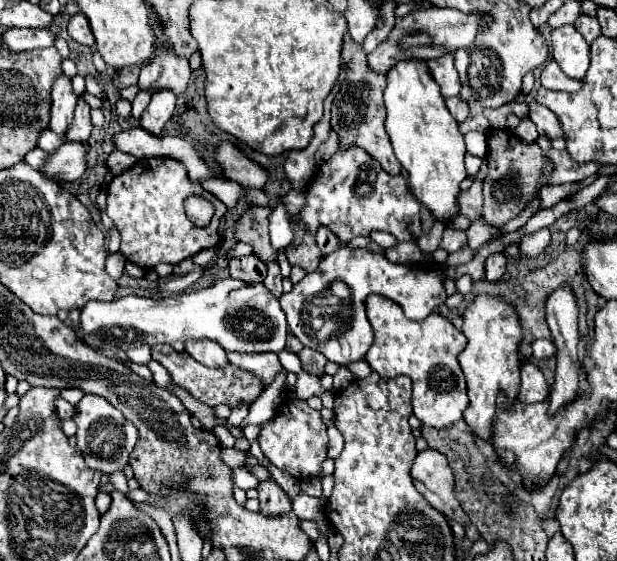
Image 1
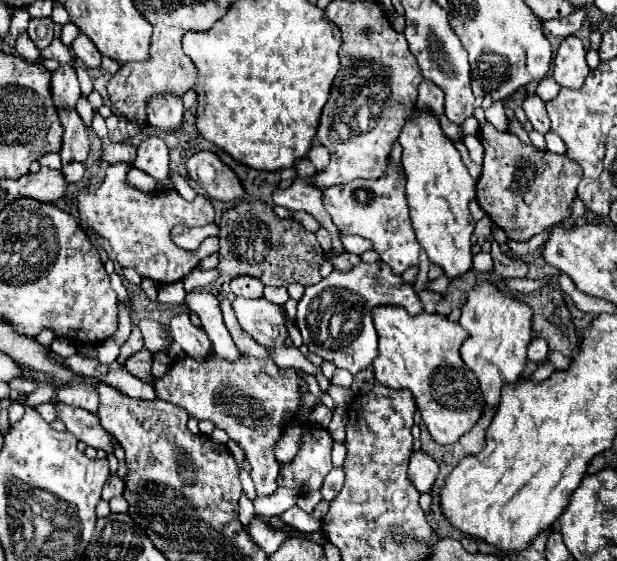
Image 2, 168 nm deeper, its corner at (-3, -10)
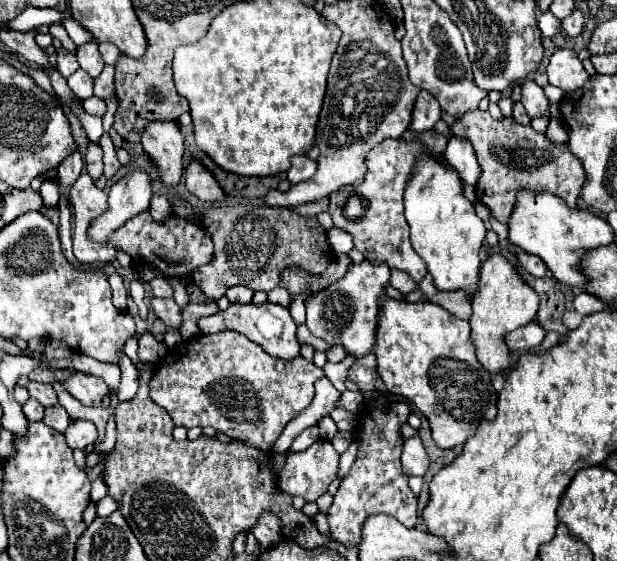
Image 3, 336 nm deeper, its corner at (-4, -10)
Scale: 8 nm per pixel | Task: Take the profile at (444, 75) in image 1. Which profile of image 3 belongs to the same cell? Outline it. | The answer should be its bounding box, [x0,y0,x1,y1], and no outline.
[409,91,441,133]

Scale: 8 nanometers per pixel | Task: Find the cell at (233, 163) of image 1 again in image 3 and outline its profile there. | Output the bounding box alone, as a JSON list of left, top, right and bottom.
[185,159,225,203]

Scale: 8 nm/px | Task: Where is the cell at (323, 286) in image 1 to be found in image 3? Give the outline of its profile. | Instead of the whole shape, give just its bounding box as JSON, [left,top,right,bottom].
[305,261,389,359]

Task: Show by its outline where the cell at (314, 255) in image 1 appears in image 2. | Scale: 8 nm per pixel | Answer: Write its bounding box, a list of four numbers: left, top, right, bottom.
[218,201,324,287]

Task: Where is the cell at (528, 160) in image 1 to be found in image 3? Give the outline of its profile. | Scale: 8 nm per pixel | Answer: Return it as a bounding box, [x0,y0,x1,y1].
[451,111,585,223]

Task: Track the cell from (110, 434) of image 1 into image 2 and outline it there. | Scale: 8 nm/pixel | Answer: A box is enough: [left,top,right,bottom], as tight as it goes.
[52,399,112,453]

